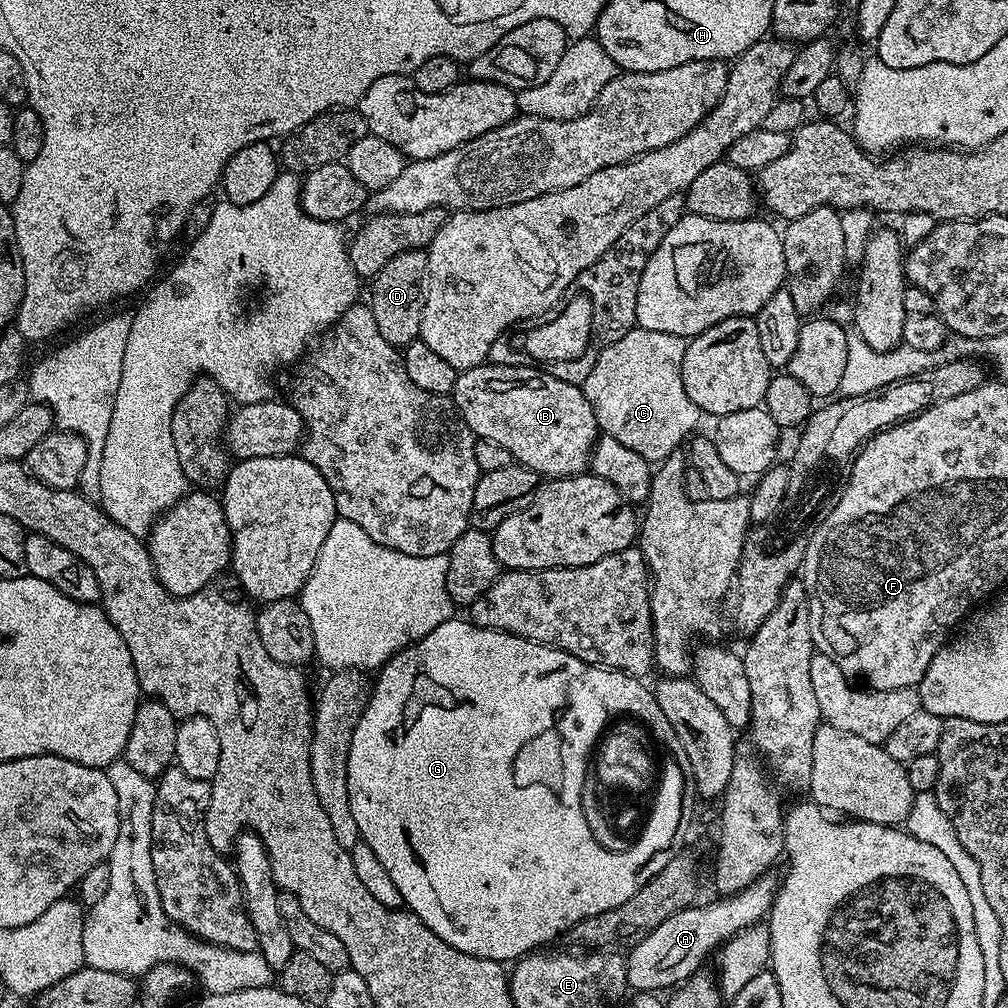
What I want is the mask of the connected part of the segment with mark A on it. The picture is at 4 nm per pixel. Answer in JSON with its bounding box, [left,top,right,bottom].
[627,875,778,993]

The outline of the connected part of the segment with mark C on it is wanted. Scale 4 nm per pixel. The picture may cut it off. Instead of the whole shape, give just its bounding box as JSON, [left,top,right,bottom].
[582,326,702,462]

